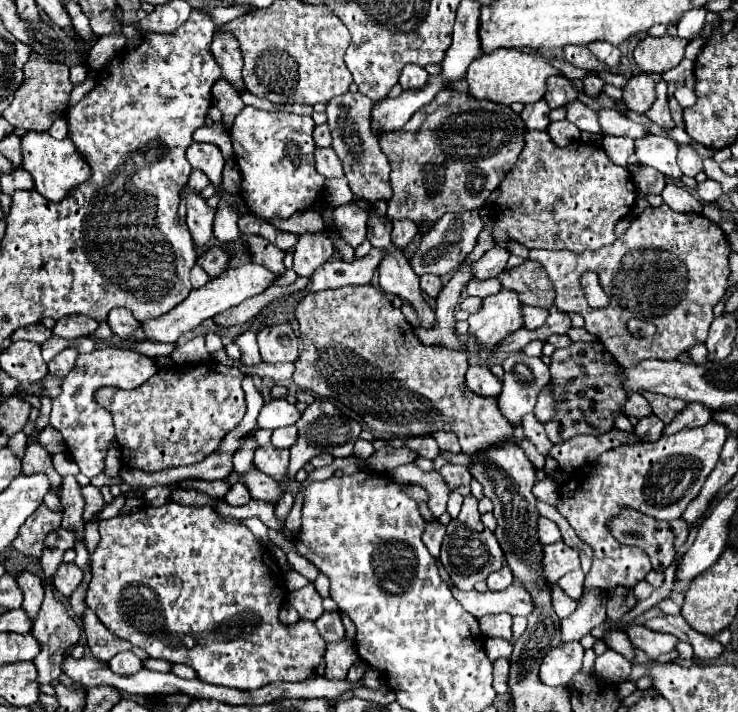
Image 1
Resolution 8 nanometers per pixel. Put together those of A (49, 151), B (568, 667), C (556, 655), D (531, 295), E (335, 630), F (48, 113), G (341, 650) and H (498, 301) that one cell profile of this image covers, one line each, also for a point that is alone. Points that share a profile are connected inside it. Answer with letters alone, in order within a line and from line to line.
A
B C
D
E
F
G
H

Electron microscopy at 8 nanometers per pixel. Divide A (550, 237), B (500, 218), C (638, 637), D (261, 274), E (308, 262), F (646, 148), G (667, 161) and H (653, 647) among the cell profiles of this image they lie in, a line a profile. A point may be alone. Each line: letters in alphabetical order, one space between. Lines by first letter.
A B
C H
D
E
F G

